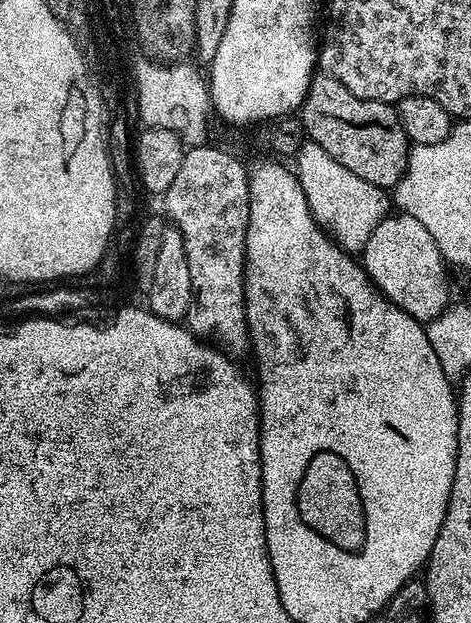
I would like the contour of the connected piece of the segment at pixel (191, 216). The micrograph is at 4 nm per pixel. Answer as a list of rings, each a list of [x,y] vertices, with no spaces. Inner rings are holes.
[[[197,145],[192,149],[186,150],[183,157],[183,165],[179,165],[179,173],[175,176],[175,181],[165,190],[163,202],[165,202],[165,211],[169,214],[168,222],[183,237],[183,249],[187,257],[187,269],[191,269],[191,309],[187,316],[187,326],[192,335],[197,336],[202,341],[208,341],[218,348],[224,349],[230,356],[246,354],[247,344],[249,343],[249,326],[245,320],[245,238],[247,237],[247,225],[249,224],[249,171],[233,155],[228,155],[225,151],[220,151],[217,147],[210,145]]]

